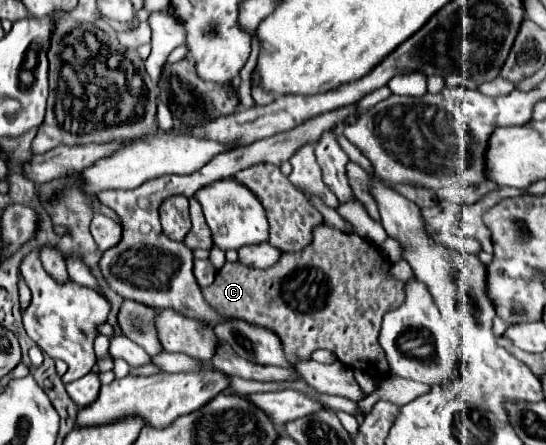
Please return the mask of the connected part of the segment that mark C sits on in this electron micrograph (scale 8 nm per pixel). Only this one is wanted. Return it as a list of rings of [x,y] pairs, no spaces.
[[[320,224],[318,228],[314,228],[314,240],[308,248],[304,248],[302,252],[284,252],[280,262],[270,266],[268,270],[250,268],[240,262],[226,262],[218,270],[216,280],[208,288],[202,288],[202,294],[206,296],[206,302],[210,302],[212,308],[216,308],[216,312],[222,312],[224,316],[244,318],[274,330],[282,340],[284,356],[292,366],[298,360],[308,360],[312,352],[318,348],[330,350],[342,364],[354,368],[354,378],[367,396],[376,386],[374,379],[366,372],[390,372],[386,356],[378,346],[382,316],[398,308],[406,296],[404,284],[388,274],[390,264],[382,254],[378,268],[378,254],[380,250],[364,238]]]

